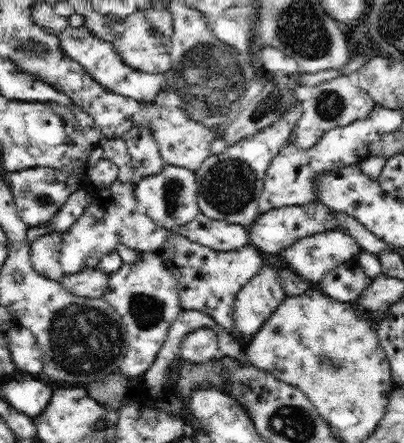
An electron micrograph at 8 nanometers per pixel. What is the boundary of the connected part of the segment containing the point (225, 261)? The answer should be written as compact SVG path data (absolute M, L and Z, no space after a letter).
M177 234L169 235L158 253L167 268L172 271L173 277L175 277L179 293L179 303L182 309L202 311L210 315L215 320L215 323L218 323L219 327L232 333L233 329L235 329L235 316L233 316L235 313L235 299L239 291L255 275L258 275L263 266L265 266L260 251L252 245L248 245L238 251L215 251Z

